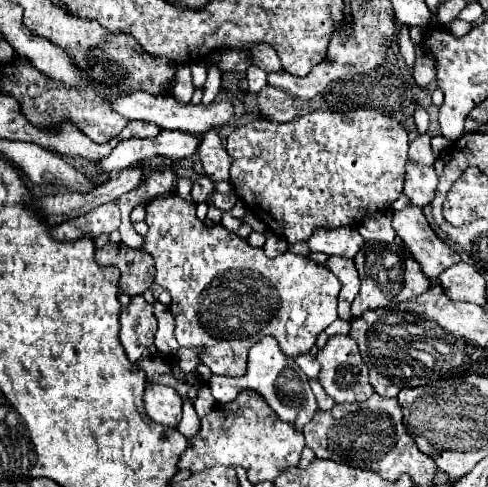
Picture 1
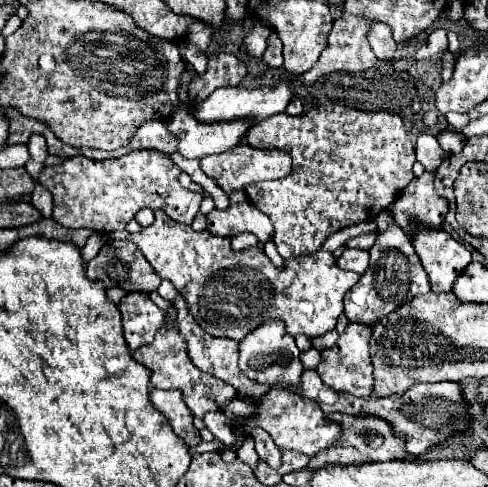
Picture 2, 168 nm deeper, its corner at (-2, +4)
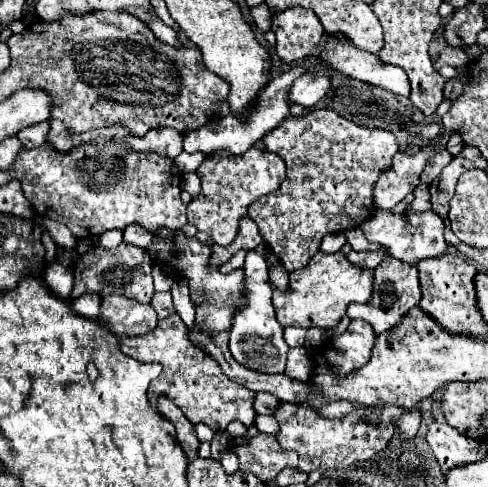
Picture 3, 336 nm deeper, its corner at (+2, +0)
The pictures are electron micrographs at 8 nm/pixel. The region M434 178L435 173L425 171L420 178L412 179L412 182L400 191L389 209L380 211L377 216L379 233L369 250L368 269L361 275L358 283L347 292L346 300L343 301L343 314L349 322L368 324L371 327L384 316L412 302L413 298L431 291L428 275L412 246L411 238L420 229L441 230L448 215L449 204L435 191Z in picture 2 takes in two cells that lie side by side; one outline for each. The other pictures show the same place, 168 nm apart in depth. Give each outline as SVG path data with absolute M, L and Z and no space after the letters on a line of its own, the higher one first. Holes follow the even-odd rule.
M425 171L420 178L412 179L412 182L404 187L404 190L400 191L396 201L392 202L392 205L389 207L392 219L404 231L408 239L416 235L416 231L420 229L441 230L448 215L449 204L443 196L439 196L435 191L433 186L434 178L435 173Z
M389 209L380 211L376 222L379 233L369 250L368 269L361 275L358 283L347 292L346 300L343 301L343 314L349 322L368 324L370 327L384 316L412 302L413 298L431 291L428 275L412 246L411 239L408 239L404 231L395 224Z

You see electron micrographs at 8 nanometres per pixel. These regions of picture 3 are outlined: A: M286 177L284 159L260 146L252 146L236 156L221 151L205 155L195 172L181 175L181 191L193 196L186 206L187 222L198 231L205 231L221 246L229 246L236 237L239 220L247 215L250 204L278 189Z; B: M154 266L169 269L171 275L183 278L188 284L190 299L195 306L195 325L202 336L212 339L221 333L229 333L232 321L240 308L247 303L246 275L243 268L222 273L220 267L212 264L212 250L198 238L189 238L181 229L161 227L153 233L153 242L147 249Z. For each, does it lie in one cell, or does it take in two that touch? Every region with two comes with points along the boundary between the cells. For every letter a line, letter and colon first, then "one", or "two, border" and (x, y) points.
A: two, border (195, 172), (200, 179), (200, 190), (197, 196), (193, 198)
B: one

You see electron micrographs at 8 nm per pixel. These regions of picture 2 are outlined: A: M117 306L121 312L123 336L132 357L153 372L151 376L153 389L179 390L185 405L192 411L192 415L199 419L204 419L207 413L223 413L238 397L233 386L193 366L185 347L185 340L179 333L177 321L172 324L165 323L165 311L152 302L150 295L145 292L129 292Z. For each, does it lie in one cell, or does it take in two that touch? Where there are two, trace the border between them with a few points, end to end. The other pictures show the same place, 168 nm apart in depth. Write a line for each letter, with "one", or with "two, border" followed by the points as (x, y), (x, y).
A: two, border (164, 322), (148, 343), (140, 345), (131, 351)

